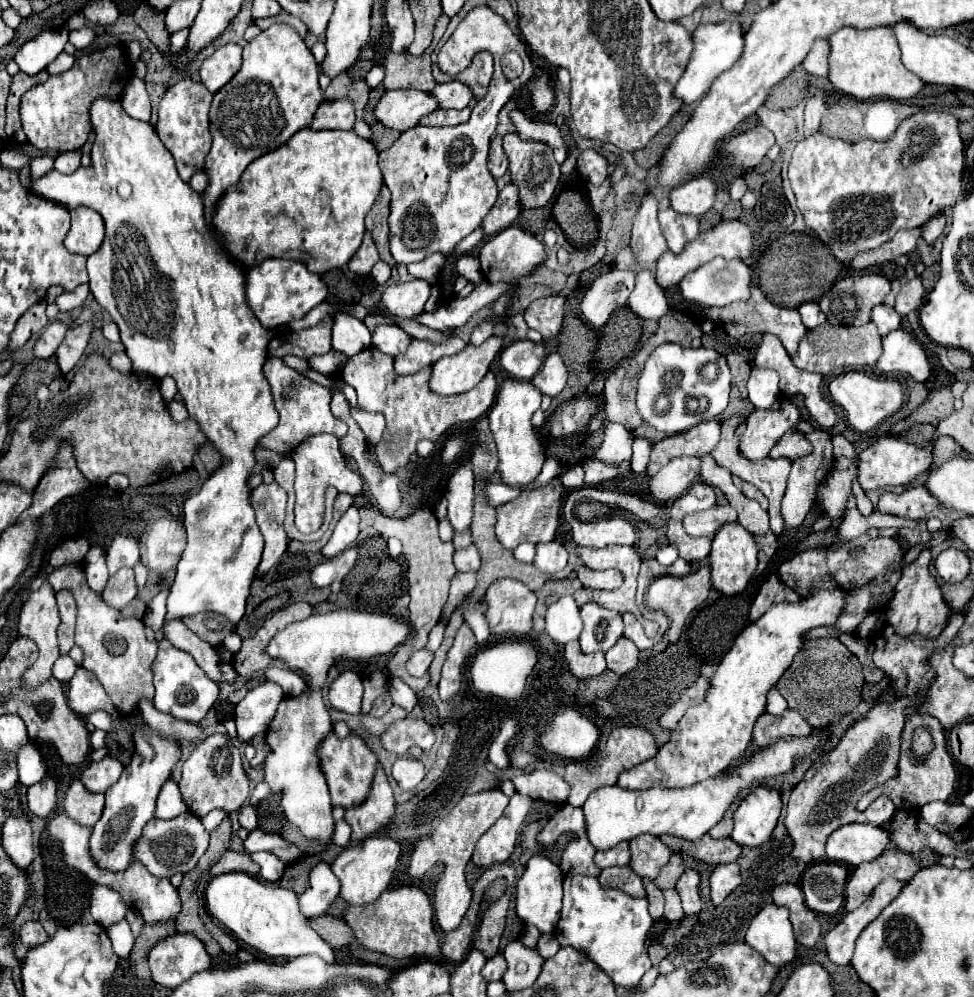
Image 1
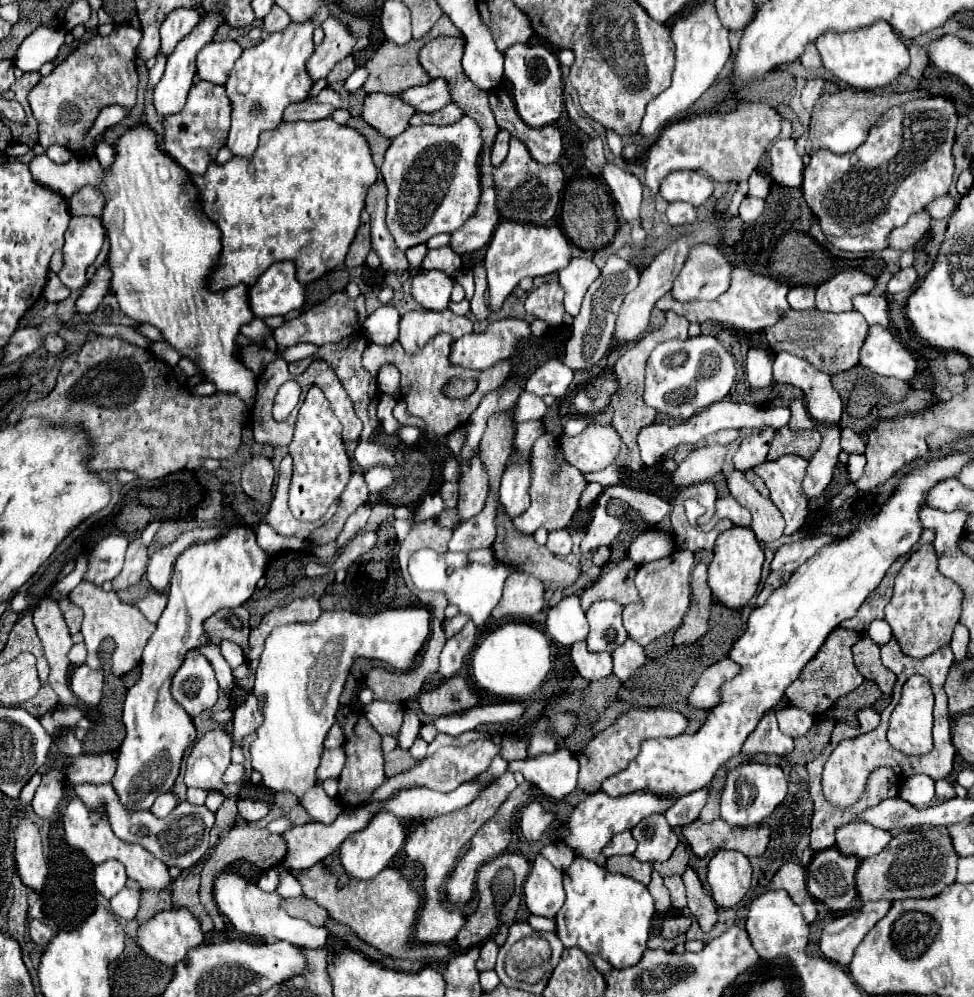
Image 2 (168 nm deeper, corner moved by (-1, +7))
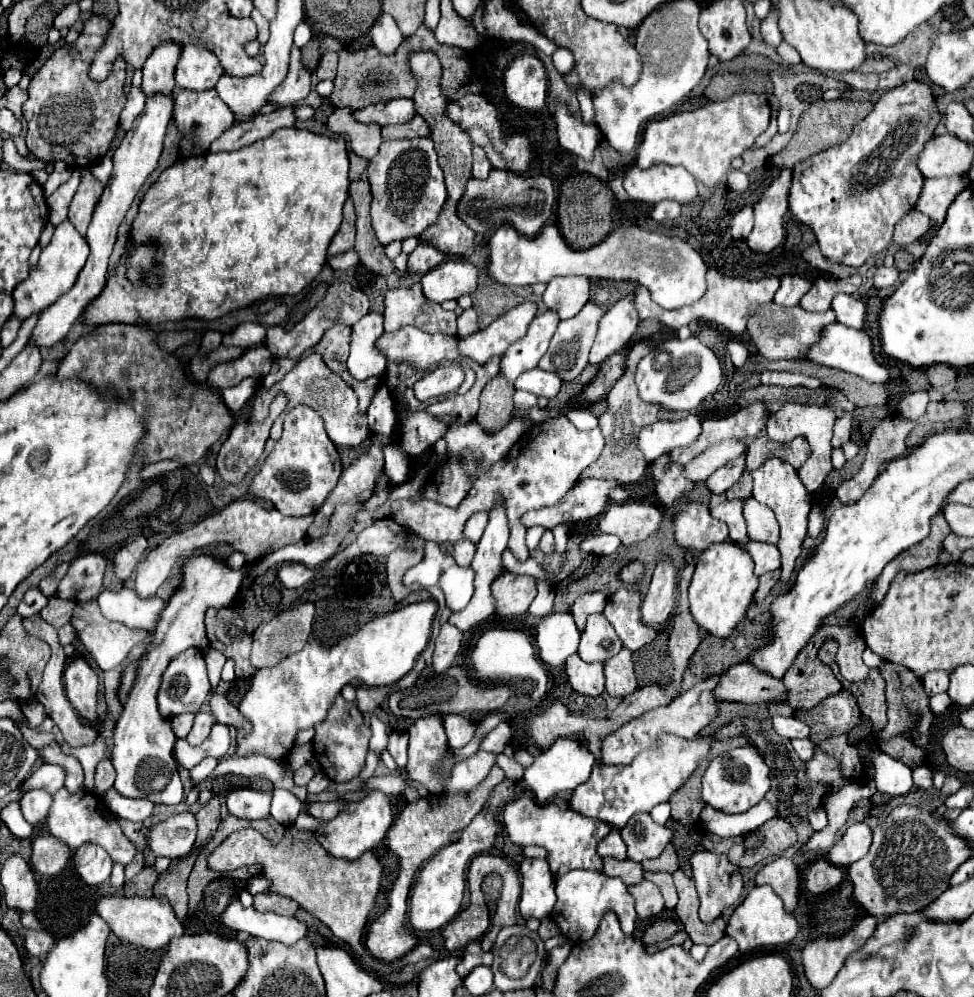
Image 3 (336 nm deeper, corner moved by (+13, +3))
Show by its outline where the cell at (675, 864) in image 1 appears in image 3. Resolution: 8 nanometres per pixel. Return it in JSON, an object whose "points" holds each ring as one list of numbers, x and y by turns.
{"points":[[666,845,666,849,662,851,660,857,644,861,642,863,644,871,666,871,666,873,674,873,678,869,678,857,672,845]]}

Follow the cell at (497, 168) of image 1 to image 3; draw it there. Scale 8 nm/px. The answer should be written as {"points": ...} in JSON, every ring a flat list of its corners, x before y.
{"points":[[474,147,472,151,474,151,474,167,472,167,472,175,474,175,476,179,484,179,484,177,488,175,488,171,492,169,492,165,490,165,490,159,486,157,484,149,478,149,478,147]]}

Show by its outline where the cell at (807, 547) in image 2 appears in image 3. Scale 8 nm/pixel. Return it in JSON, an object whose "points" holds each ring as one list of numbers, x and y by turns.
{"points":[[750,541,746,545,746,551,750,553,754,565,756,565,756,575,760,577,762,573,768,573,768,571,776,571,780,569,780,553,778,553,778,547,776,545,770,545,770,543,758,543,758,541]]}

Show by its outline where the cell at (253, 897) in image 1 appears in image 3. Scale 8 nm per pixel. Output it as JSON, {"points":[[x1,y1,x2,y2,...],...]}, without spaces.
{"points":[[232,901,220,915,220,923,244,931,252,937,266,941,280,941,284,945,294,945,306,937,306,925,296,917,284,917,276,913,260,913,252,907,242,907,240,901]]}

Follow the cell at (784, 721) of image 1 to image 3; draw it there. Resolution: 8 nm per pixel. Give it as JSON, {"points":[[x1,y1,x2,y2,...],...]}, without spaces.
{"points":[[782,715,772,717,772,727,780,737,786,737,786,739,804,739,808,737,808,731,810,731,808,725,802,723,800,719,782,717]]}

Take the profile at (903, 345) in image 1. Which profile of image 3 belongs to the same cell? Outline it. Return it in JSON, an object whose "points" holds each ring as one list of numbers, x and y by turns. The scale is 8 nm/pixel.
{"points":[[832,323,826,327,822,339,816,345,812,345,812,349,808,351,808,359,814,363,820,363,820,365,826,365,826,367,834,367,834,369,854,373,854,375,870,381,870,383,886,383,890,379,888,369,874,359,870,337,864,331,850,329,842,323]]}

